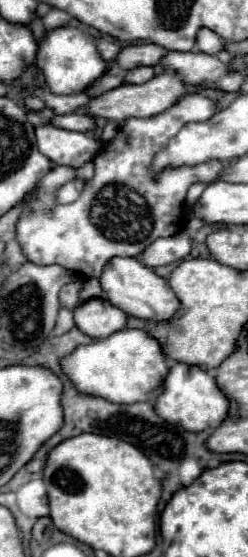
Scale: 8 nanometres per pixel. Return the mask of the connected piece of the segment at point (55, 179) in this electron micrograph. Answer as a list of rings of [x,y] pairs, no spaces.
[[[193,92],[167,112],[153,118],[127,118],[117,136],[95,156],[95,174],[93,178],[85,180],[79,200],[71,204],[59,204],[55,194],[69,180],[75,180],[77,174],[73,168],[53,166],[41,178],[37,192],[31,196],[25,212],[19,218],[17,240],[23,246],[23,254],[35,264],[47,266],[57,262],[79,276],[99,278],[103,266],[113,256],[139,256],[153,240],[177,234],[183,222],[187,188],[195,182],[219,180],[229,162],[209,160],[197,166],[165,168],[165,172],[159,172],[159,176],[151,176],[153,156],[165,148],[165,144],[179,132],[183,124],[209,120],[215,112],[217,106],[213,100]]]

